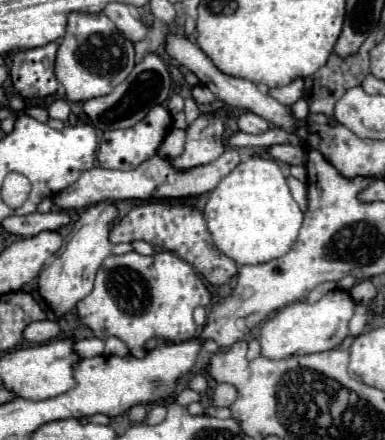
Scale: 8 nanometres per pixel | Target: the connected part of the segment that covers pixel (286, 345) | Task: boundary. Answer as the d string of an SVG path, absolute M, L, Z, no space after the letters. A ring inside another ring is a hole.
M332 290L322 296L318 302L294 302L278 310L268 322L260 328L260 346L262 356L272 360L282 360L294 354L312 354L326 352L336 348L348 336L348 322L354 314L354 300L344 290Z

